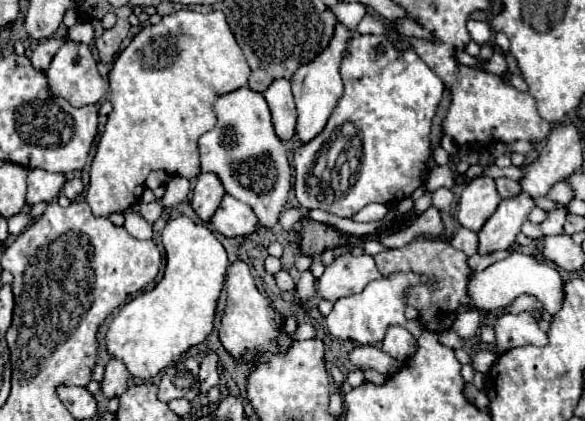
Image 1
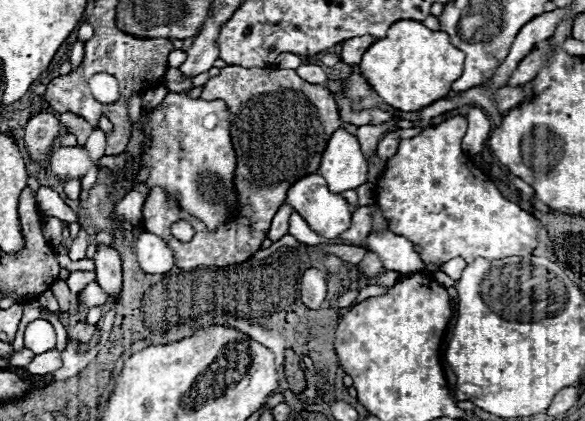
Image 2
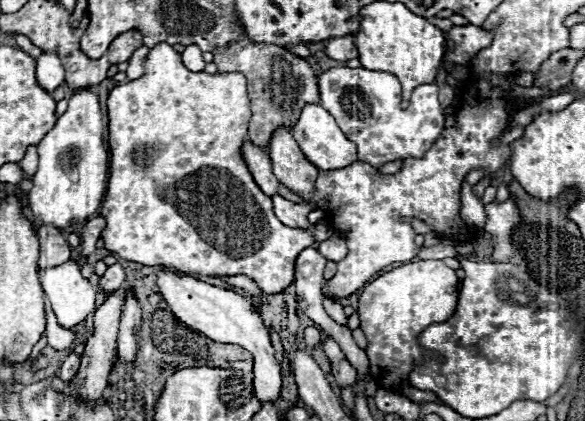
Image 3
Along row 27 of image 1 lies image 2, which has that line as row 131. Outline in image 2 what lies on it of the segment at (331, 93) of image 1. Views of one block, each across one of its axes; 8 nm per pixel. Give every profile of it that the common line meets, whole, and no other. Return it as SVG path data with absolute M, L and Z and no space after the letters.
M342 128L334 132L322 154L320 174L326 178L328 188L334 194L356 190L368 182L368 164L356 136L348 134Z

